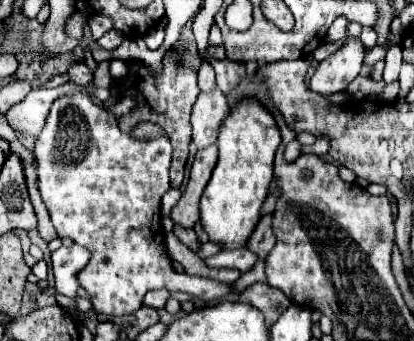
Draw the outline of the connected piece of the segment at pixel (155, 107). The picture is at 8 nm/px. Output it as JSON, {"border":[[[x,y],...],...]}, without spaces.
{"border":[[[178,42],[178,46],[174,46],[174,50],[170,50],[164,56],[162,72],[152,70],[144,62],[128,60],[128,74],[116,82],[118,92],[122,96],[136,100],[136,106],[128,114],[118,118],[118,126],[122,132],[128,132],[138,122],[154,122],[154,124],[160,124],[168,132],[168,136],[172,140],[172,148],[174,148],[172,168],[170,168],[170,186],[172,188],[180,188],[182,178],[184,178],[184,164],[188,158],[188,144],[190,144],[190,134],[192,134],[190,108],[196,102],[196,96],[200,94],[200,88],[196,82],[196,72],[192,68],[184,68],[178,64],[178,58],[184,52],[186,52],[184,42]]]}

